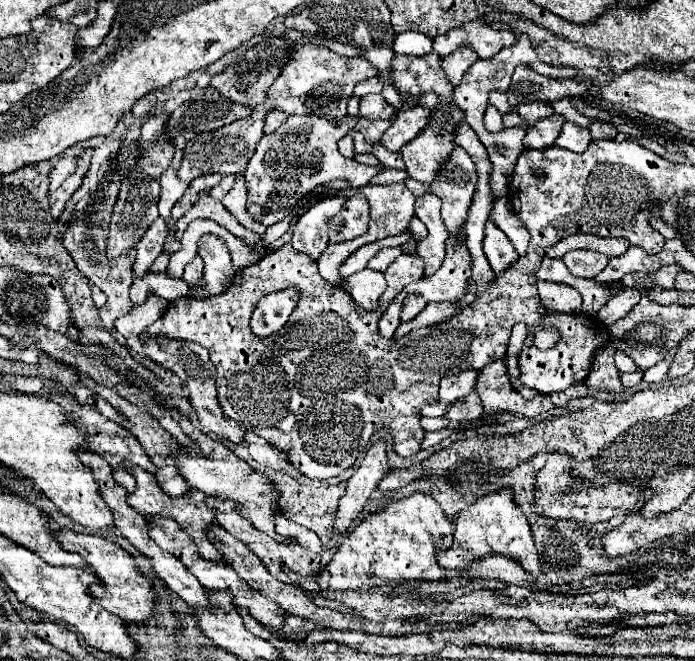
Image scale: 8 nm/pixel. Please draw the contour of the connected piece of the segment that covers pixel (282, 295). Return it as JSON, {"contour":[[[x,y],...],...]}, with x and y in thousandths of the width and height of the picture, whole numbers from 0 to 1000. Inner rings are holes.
{"contour":[[[412,436],[406,442],[394,442],[374,451],[360,484],[363,502],[368,508],[388,508],[400,502],[412,490],[420,469],[426,466],[426,457],[429,457],[426,436]]]}

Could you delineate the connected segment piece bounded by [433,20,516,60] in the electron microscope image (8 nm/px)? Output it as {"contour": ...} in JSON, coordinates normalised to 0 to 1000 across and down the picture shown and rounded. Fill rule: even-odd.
{"contour":[[[686,30],[629,54],[623,61],[623,74],[635,86],[642,86],[659,73],[672,70],[685,76],[691,88],[702,91],[714,79],[719,79],[725,70],[737,70],[737,67],[742,67],[740,48],[728,48],[728,45],[717,48]]]}

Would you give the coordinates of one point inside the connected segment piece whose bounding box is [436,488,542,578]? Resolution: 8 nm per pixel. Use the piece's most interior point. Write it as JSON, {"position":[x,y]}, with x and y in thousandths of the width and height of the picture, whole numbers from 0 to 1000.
{"position":[711,793]}

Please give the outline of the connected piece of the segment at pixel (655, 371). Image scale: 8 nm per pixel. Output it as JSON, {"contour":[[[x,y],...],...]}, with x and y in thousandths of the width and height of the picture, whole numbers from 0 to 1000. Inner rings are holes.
{"contour":[[[953,545],[953,548],[944,551],[941,557],[932,557],[932,560],[927,563],[927,578],[932,578],[932,581],[947,581],[947,578],[958,569],[961,554],[964,554],[964,545]]]}

